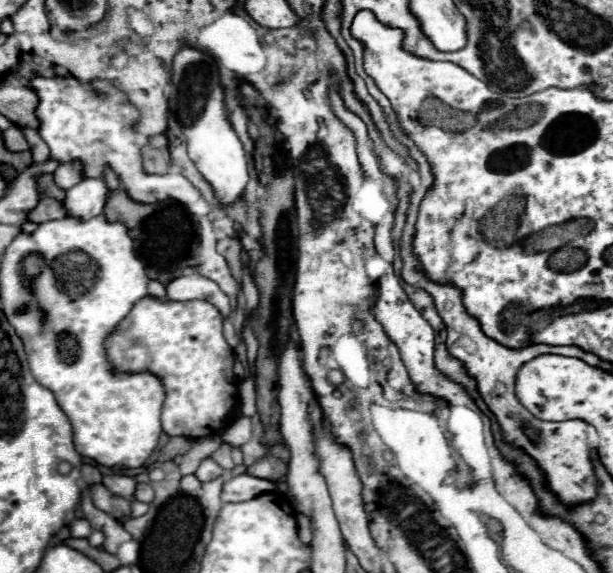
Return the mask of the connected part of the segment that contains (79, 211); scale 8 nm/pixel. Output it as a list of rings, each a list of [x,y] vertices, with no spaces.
[[[83,179],[79,185],[65,193],[65,199],[61,203],[65,205],[67,217],[81,217],[81,221],[87,221],[103,211],[105,199],[105,179]]]

